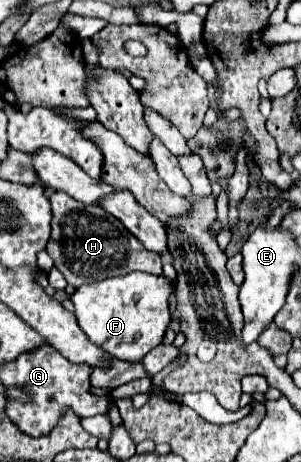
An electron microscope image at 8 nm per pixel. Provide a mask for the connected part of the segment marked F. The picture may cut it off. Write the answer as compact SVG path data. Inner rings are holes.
M135 271L123 277L105 279L101 283L81 285L71 295L71 301L75 305L79 327L95 345L119 359L141 361L163 341L165 329L171 323L171 293L175 293L175 283L165 275L155 277L151 273Z

